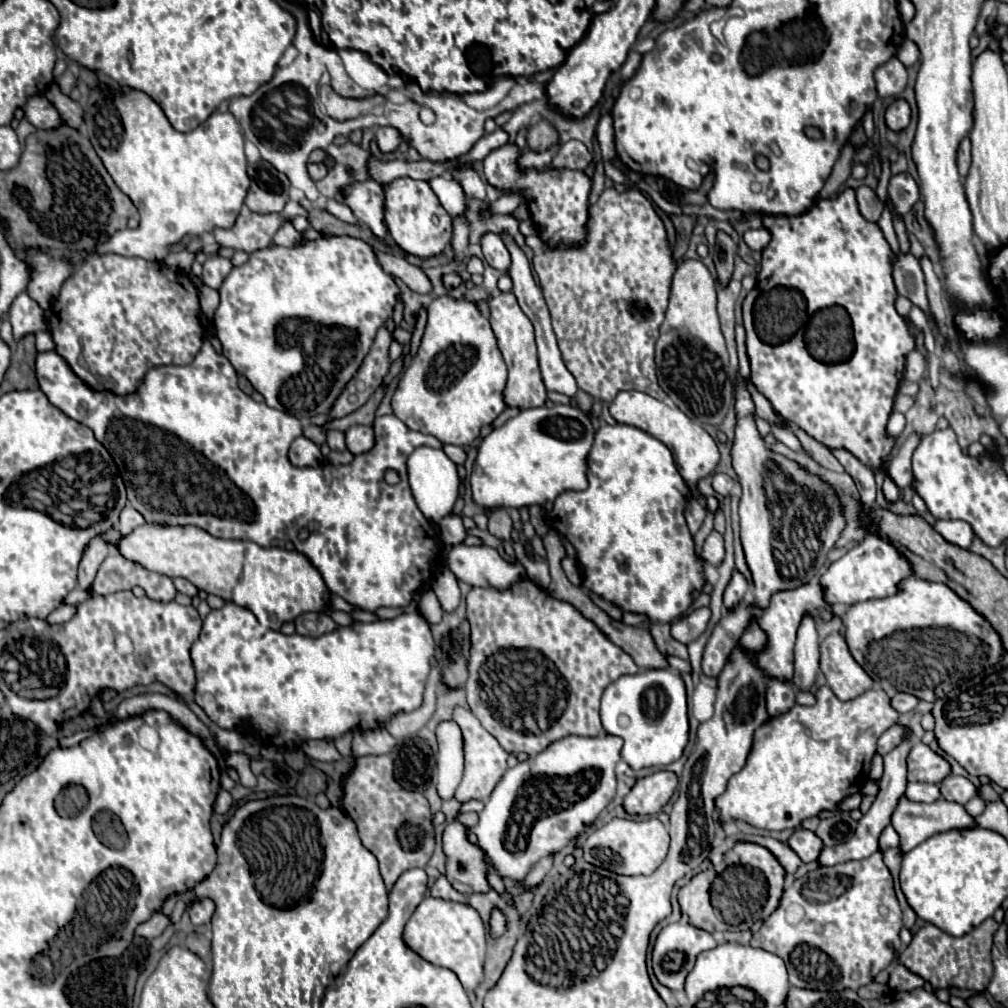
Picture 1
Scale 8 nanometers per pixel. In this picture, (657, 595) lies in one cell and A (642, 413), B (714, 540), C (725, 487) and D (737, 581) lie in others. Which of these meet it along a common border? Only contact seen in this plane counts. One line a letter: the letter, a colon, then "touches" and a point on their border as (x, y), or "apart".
A: touches (660, 442)
B: touches (702, 561)
C: apart
D: apart

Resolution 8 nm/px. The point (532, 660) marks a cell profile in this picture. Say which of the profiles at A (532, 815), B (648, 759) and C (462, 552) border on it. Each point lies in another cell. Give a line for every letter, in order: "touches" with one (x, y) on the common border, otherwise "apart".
A: touches (564, 737)
B: touches (603, 692)
C: touches (499, 588)

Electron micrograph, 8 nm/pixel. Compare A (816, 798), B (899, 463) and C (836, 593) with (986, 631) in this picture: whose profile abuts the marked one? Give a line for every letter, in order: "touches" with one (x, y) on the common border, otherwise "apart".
A: touches (883, 689)
B: apart
C: touches (881, 598)

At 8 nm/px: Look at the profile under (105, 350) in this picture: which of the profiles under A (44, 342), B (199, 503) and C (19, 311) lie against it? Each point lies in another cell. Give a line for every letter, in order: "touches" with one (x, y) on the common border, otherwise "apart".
A: touches (52, 338)
B: touches (140, 381)
C: touches (46, 320)

